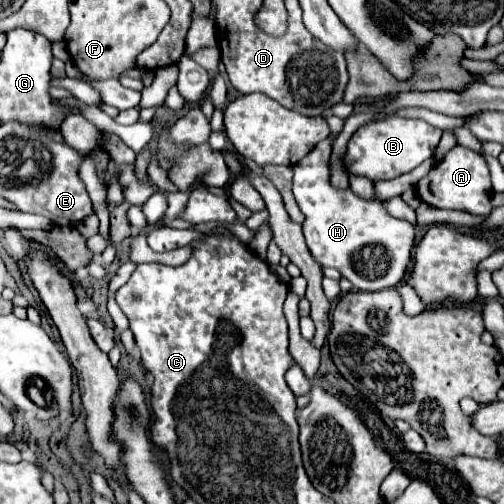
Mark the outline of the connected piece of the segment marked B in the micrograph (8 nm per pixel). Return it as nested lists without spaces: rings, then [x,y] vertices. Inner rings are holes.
[[[394,116],[382,122],[368,122],[360,126],[350,138],[344,164],[346,170],[352,174],[362,174],[370,180],[380,180],[380,178],[390,180],[400,174],[412,172],[424,160],[432,158],[440,138],[442,138],[442,130],[430,126],[424,120]]]

